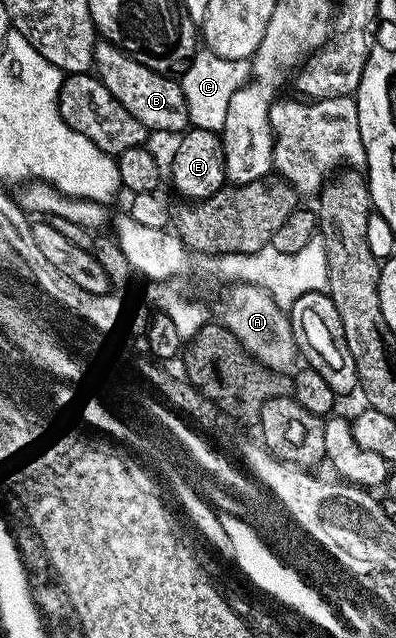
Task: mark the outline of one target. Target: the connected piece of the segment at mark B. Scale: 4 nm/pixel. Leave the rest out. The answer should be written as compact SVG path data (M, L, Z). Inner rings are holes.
M98 39L93 45L93 68L103 86L107 86L107 90L111 90L111 94L115 94L115 98L119 98L119 102L123 102L128 112L139 118L145 128L154 133L180 133L190 123L183 90L172 75L156 72L135 62L135 58L128 56L121 48L116 48L102 39Z

